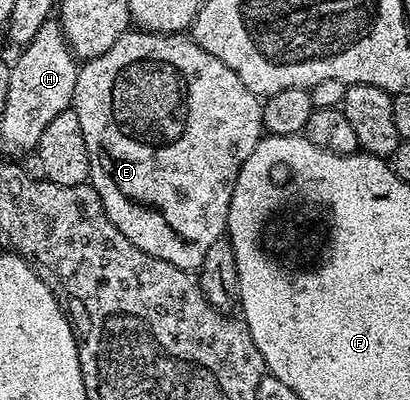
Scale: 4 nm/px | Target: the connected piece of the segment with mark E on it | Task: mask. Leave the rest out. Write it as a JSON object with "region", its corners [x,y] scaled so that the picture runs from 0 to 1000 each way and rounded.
{"region":[[[327,70],[298,85],[293,100],[283,100],[283,110],[273,110],[273,120],[254,130],[254,140],[234,140],[193,163],[176,273],[195,300],[195,330],[205,330],[205,360],[220,393],[215,455],[244,490],[263,550],[273,550],[273,560],[283,560],[283,570],[293,570],[293,580],[302,580],[302,590],[322,600],[322,610],[332,610],[332,620],[361,630],[361,640],[410,650],[410,660],[429,660],[429,670],[441,675],[480,678],[507,633],[507,620],[517,620],[517,610],[527,610],[527,600],[551,585],[556,520],[566,510],[566,480],[580,458],[585,420],[595,420],[595,400],[615,390],[624,360],[644,343],[632,238],[615,233],[595,200],[585,200],[585,190],[576,190],[576,180],[556,170],[556,160],[527,150],[517,130],[498,130],[498,120],[488,120],[471,93],[451,83],[371,85],[344,70]]]}

